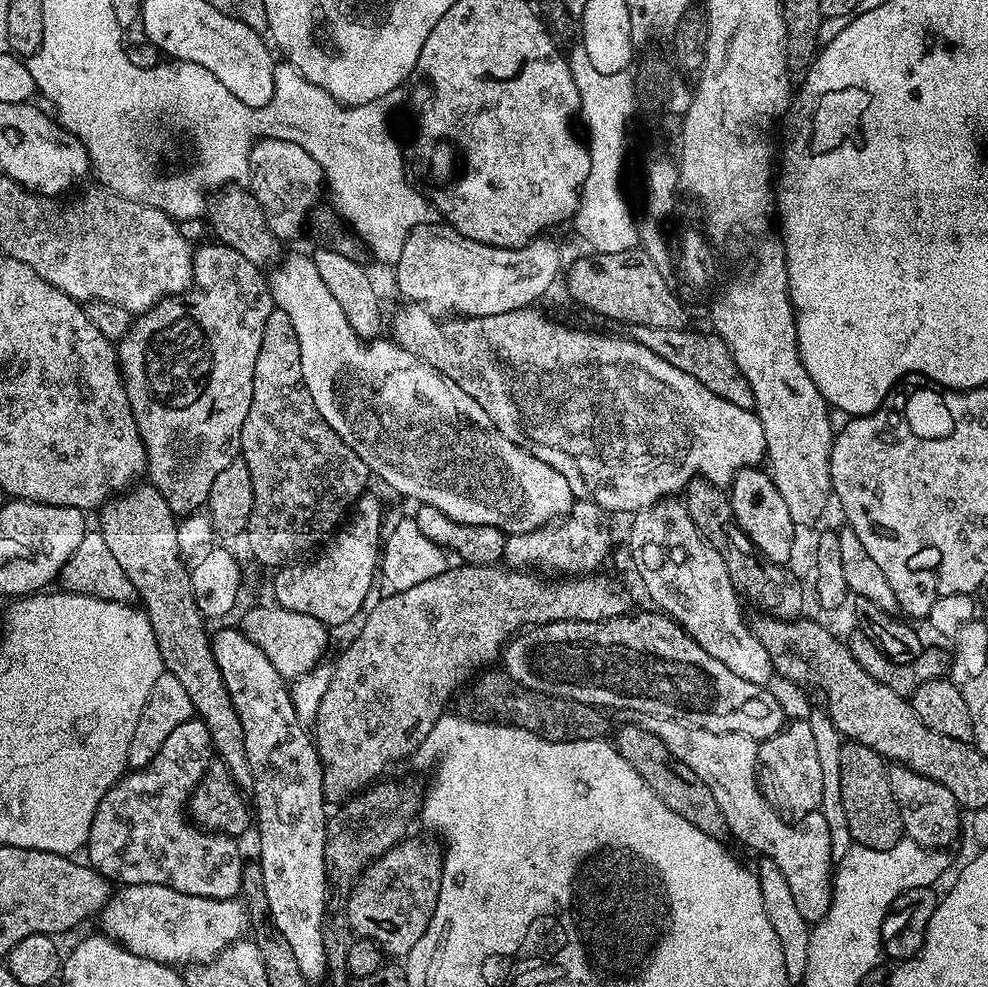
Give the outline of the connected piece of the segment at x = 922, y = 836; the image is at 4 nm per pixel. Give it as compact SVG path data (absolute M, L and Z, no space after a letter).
M892 764L888 769L890 790L894 794L894 802L898 802L898 814L902 818L904 836L918 842L923 848L937 850L951 849L956 835L960 832L960 803L938 782L910 770L904 764Z

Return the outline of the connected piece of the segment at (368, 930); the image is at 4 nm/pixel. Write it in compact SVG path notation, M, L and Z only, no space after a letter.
M412 839L401 840L376 859L352 885L352 892L348 895L347 927L357 937L365 936L381 944L392 958L407 957L408 952L414 950L414 942L426 934L426 926L430 926L430 918L438 902L444 865L441 849L436 849L428 840Z

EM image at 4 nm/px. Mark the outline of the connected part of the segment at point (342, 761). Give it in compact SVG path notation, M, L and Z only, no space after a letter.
M463 562L457 563L457 565L457 568L456 565L448 567L442 574L434 574L434 578L426 578L426 582L418 582L418 586L410 586L410 590L387 594L388 596L382 597L372 609L369 607L363 613L364 625L361 626L360 633L349 642L348 649L337 658L336 664L331 665L332 677L322 694L322 702L318 702L314 725L316 752L320 755L320 761L324 767L325 797L332 799L333 796L336 802L343 801L349 794L358 792L363 786L369 785L372 781L381 777L378 775L383 772L387 764L392 764L395 760L402 759L403 756L411 757L426 738L426 734L430 734L430 730L434 730L438 718L445 715L447 708L444 707L447 706L448 699L452 695L455 697L477 673L487 669L489 667L488 660L499 661L504 645L521 630L527 629L529 626L562 622L563 620L581 620L582 622L613 620L619 616L627 616L630 612L628 596L624 593L623 586L616 580L607 580L606 577L600 576L601 574L585 574L571 578L545 578L532 570L509 570L504 566L466 564Z

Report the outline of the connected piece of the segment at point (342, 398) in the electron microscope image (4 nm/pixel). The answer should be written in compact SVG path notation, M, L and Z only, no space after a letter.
M285 255L271 269L268 276L268 288L272 292L273 305L286 310L286 314L290 314L290 323L294 326L296 341L302 350L302 378L306 382L306 390L310 390L310 398L314 398L314 406L318 406L318 414L322 414L322 418L330 426L333 436L340 437L342 443L348 447L349 453L355 454L358 458L362 458L362 462L366 462L369 473L375 479L377 476L378 479L385 480L394 491L409 496L410 499L416 500L415 502L437 507L442 514L446 514L446 518L450 518L454 522L494 526L505 534L529 532L544 524L551 524L557 518L563 518L571 513L574 497L570 490L570 482L566 482L566 478L562 474L558 474L558 470L546 466L546 462L542 462L542 458L534 458L534 454L530 454L522 446L510 442L510 438L506 438L506 434L502 434L502 430L498 430L498 426L494 426L490 414L486 414L486 410L482 410L482 406L478 406L478 402L474 402L474 398L470 398L470 394L466 394L466 390L462 390L462 386L450 382L450 378L446 378L438 370L434 370L434 366L422 362L422 358L410 354L405 348L400 348L391 339L377 338L371 342L361 340L360 336L354 332L354 326L350 326L350 322L346 322L346 314L342 310L342 306L338 306L338 301L335 300L334 294L330 294L326 282L322 282L322 274L318 274L318 266L314 266L311 255Z

